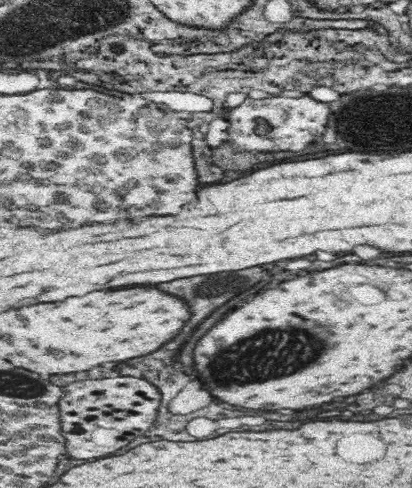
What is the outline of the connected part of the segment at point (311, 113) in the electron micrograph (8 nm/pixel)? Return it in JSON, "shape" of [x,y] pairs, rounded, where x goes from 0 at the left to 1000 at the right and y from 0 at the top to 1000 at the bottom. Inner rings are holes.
{"shape":[[[689,191],[636,203],[597,199],[583,217],[556,221],[549,232],[549,248],[558,252],[549,289],[558,289],[568,301],[583,307],[626,307],[626,311],[655,311],[655,307],[728,311],[762,299],[782,283],[801,238],[801,215],[762,205],[748,191]],[[626,246],[646,246],[660,262],[646,275],[621,275]]]}

